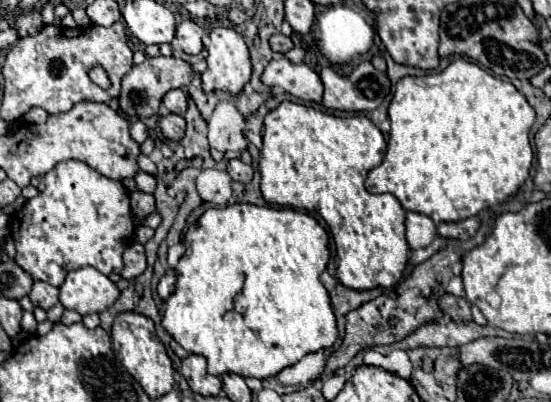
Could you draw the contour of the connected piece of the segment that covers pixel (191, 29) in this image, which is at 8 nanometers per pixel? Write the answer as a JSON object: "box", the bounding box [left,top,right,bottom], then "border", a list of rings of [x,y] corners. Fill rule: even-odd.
{"box":[176,19,204,55],"border":[[[190,19],[182,21],[176,29],[176,41],[180,43],[182,51],[188,53],[188,55],[198,55],[202,51],[202,47],[204,47],[202,45],[202,35],[204,35],[202,27],[198,27]]]}

